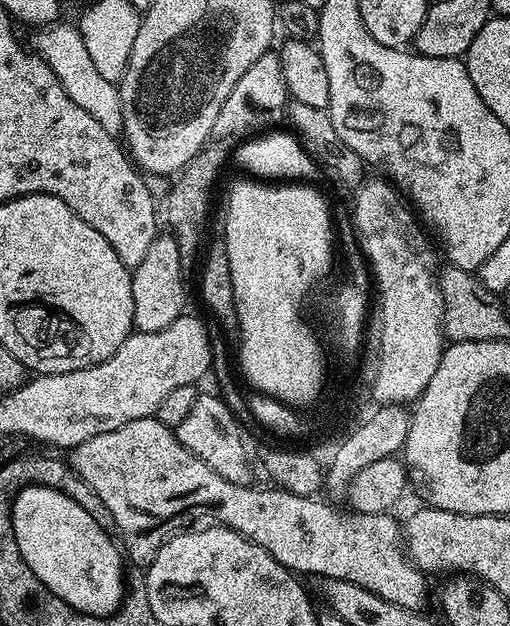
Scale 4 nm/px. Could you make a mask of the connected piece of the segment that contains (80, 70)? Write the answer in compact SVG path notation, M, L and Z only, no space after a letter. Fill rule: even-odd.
M53 23L41 28L37 32L40 34L33 39L31 48L36 56L43 59L51 67L54 75L58 75L66 95L70 95L70 99L74 99L74 103L78 103L78 107L90 111L90 115L94 115L94 119L98 119L98 123L102 123L102 127L106 127L108 133L123 134L122 99L117 82L105 79L94 67L90 54L86 51L86 43L82 43L79 28L75 24L60 24Z

